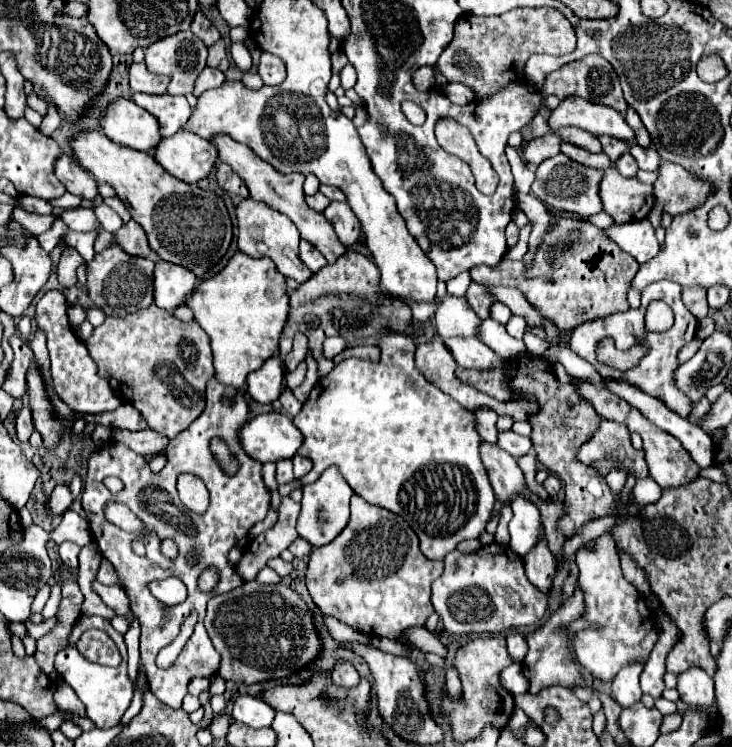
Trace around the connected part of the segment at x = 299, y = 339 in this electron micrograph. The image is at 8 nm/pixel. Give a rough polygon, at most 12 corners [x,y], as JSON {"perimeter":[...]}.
{"perimeter":[[296,333],[292,351],[284,357],[288,371],[304,361],[308,339]]}

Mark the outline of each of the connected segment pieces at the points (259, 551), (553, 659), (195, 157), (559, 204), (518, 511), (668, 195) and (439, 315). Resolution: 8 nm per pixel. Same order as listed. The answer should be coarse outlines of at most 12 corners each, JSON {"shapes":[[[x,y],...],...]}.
{"shapes":[[[282,497],[278,523],[244,551],[236,571],[254,581],[298,537],[300,503]],[[576,587],[544,627],[522,661],[530,693],[584,687],[562,625],[584,611]],[[188,131],[150,149],[184,183],[204,179],[218,151]],[[562,163],[538,165],[532,193],[558,213],[602,211],[600,171]],[[516,497],[510,547],[524,557],[538,543],[540,511]],[[660,163],[654,197],[676,215],[704,201],[708,183],[682,165]],[[438,283],[434,321],[442,339],[478,337],[480,319],[464,297]]]}

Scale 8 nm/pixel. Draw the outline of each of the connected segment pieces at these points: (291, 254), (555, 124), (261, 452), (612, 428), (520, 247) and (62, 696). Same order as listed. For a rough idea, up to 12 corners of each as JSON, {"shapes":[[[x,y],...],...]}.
{"shapes":[[[242,199],[238,249],[270,257],[284,277],[304,283],[300,233],[282,213]],[[566,97],[552,129],[574,125],[594,135],[634,139],[616,109]],[[284,413],[240,427],[244,451],[260,463],[292,459],[302,433]],[[602,421],[576,459],[606,477],[644,453],[616,421]],[[530,225],[520,229],[520,241],[508,249],[506,259],[520,261],[528,251]],[[60,683],[54,693],[58,709],[86,716],[82,701],[68,683]]]}

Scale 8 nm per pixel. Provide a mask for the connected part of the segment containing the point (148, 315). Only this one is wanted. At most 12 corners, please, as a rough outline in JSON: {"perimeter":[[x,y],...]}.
{"perimeter":[[106,317],[86,345],[100,377],[172,439],[214,377],[196,321]]}

